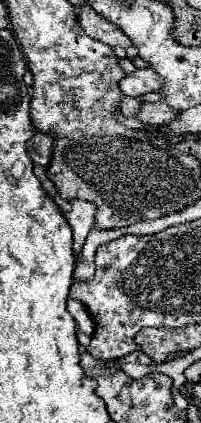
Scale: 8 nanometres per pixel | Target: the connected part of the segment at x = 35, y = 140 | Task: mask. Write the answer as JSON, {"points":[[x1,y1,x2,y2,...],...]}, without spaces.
{"points":[[33,134,31,140,29,140,29,146,27,146,27,154,29,158,33,160,35,166,47,166,49,160,51,160,51,144,53,144,53,138,49,136,43,136,43,134]]}

